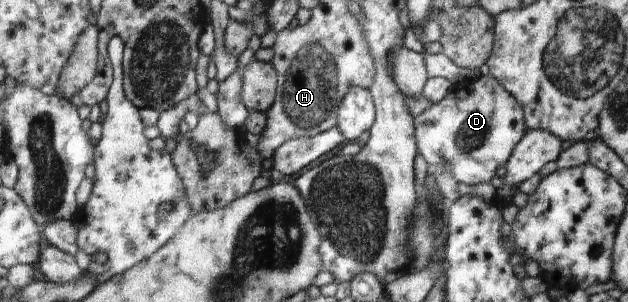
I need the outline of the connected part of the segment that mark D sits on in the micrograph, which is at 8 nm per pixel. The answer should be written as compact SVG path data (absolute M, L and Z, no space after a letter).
M491 74L481 75L478 79L468 81L464 88L450 91L440 102L431 104L430 108L415 116L414 125L419 153L427 162L428 168L434 170L444 167L462 184L491 182L496 170L507 164L516 143L528 129L523 116L523 105Z

